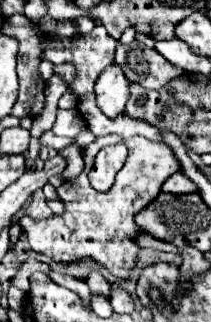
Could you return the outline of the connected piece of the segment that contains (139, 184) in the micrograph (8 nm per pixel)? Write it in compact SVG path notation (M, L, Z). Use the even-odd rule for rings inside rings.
M113 134L97 138L93 144L87 146L83 174L79 178L65 180L57 188L59 200L65 204L65 212L59 216L49 216L41 222L31 222L29 216L23 216L19 224L27 234L31 250L49 256L53 262L73 264L81 258L91 258L97 264L105 266L117 280L129 280L129 272L135 268L139 252L135 238L141 234L141 228L137 228L135 224L135 214L141 212L141 208L145 208L149 202L153 202L155 196L161 192L163 182L179 170L181 168L177 158L173 156L171 148L163 142L151 142L143 136L133 136L133 140L121 140L121 136ZM117 142L123 142L129 150L125 168L119 170L119 178L115 180L109 192L97 192L89 184L87 172L91 170L97 152L103 146L111 146Z

